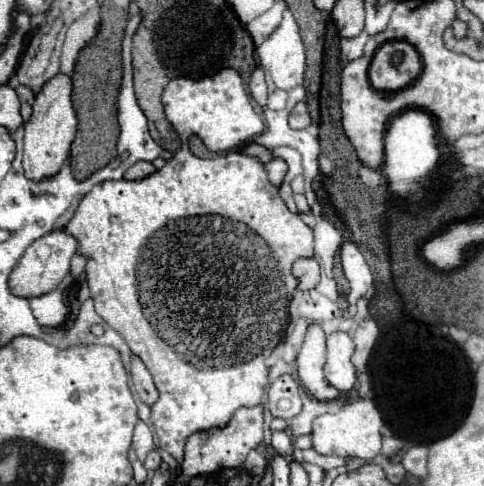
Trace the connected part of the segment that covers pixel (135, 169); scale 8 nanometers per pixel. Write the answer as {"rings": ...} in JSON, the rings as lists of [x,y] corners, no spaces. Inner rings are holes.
{"rings":[[[139,162],[139,164],[133,164],[127,172],[125,172],[125,180],[141,180],[141,178],[147,178],[155,172],[155,166],[151,162]]]}

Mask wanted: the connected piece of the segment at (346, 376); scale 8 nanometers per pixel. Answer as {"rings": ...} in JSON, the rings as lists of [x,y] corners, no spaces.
{"rings":[[[333,332],[327,336],[327,364],[325,380],[339,392],[351,392],[357,382],[355,368],[351,364],[351,354],[355,350],[353,338],[345,332]]]}

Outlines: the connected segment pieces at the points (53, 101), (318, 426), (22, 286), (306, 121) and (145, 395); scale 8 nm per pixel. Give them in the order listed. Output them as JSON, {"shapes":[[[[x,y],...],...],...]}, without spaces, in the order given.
{"shapes":[[[[57,74],[43,84],[43,88],[35,96],[33,114],[23,124],[25,126],[25,152],[23,152],[23,168],[25,176],[31,180],[41,180],[43,176],[53,176],[59,172],[61,164],[69,156],[69,146],[75,138],[77,116],[71,102],[73,84],[67,74]]],[[[355,398],[337,412],[323,414],[313,422],[313,432],[311,432],[313,448],[319,454],[335,454],[341,458],[357,456],[369,462],[381,450],[381,428],[383,428],[383,416],[377,410],[375,402],[369,398]]],[[[63,230],[49,232],[49,234],[41,236],[39,240],[35,240],[25,250],[21,260],[13,268],[13,272],[9,274],[11,294],[15,294],[19,298],[37,298],[37,296],[53,292],[59,286],[61,278],[65,278],[69,274],[69,262],[71,262],[71,256],[75,254],[75,250],[77,250],[77,240]]],[[[301,102],[301,104],[297,104],[297,106],[293,108],[293,112],[291,112],[291,116],[289,116],[289,126],[295,128],[295,130],[301,130],[301,128],[307,128],[309,124],[311,124],[311,116],[309,116],[309,112],[307,112],[305,102]]],[[[133,356],[133,362],[131,362],[131,378],[133,378],[133,386],[139,394],[139,398],[147,406],[153,406],[159,398],[159,392],[155,388],[155,382],[153,382],[149,370],[143,366],[143,362],[137,356]]]]}

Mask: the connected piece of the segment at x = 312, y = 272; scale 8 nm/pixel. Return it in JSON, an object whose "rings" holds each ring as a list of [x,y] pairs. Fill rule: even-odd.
{"rings":[[[301,258],[293,264],[293,276],[299,280],[301,290],[315,288],[319,282],[319,264],[315,258]]]}

